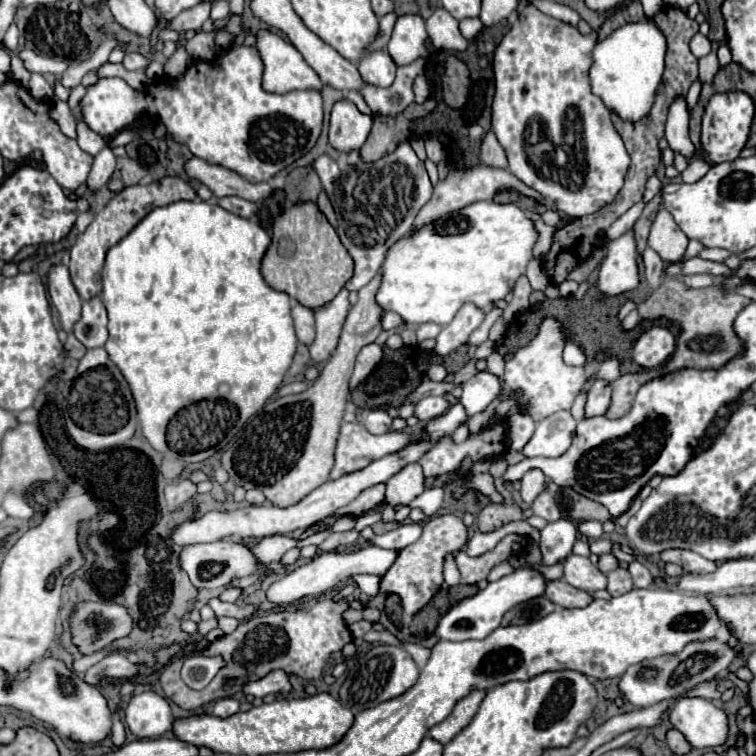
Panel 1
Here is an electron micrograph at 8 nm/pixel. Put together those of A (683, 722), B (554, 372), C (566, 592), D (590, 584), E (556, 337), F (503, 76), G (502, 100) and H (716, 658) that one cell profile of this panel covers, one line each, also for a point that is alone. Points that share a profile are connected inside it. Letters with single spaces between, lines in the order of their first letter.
A
B E
C
D
F G
H

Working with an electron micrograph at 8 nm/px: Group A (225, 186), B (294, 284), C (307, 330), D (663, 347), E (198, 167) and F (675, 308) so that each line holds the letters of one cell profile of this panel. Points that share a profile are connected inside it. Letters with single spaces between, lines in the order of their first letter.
A E
B
C
D
F

